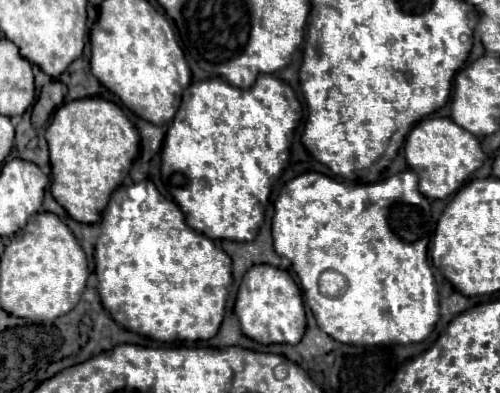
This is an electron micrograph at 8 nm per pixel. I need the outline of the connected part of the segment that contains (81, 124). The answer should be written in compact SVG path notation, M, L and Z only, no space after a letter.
M82 98L72 100L58 108L58 112L52 118L52 124L46 130L48 140L49 157L51 164L50 192L54 200L66 208L66 212L76 220L84 224L100 222L102 210L106 208L112 192L122 184L126 172L132 166L132 160L138 154L140 136L134 124L124 116L118 104L108 102L104 98Z

